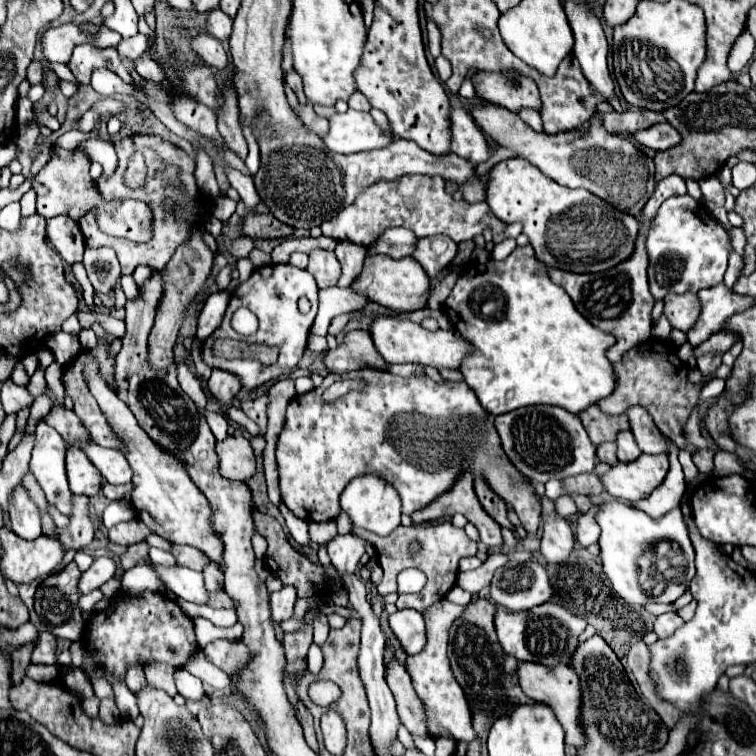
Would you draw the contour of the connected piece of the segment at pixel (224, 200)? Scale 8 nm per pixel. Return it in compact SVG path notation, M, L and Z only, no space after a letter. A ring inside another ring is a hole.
M218 197L218 199L214 201L212 215L224 223L224 221L228 221L230 215L236 211L236 205L238 205L238 203L232 201L230 197Z

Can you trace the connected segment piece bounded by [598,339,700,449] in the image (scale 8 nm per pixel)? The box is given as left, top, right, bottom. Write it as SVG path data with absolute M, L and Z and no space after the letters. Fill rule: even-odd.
M650 339L648 345L640 345L638 351L636 349L628 351L622 357L622 361L618 361L612 367L616 373L616 387L614 387L616 391L612 391L606 399L600 399L598 407L604 413L620 415L630 405L642 405L652 415L652 419L656 421L656 427L666 437L670 437L680 449L688 447L688 443L682 435L682 427L688 421L692 407L698 403L700 391L698 391L696 383L686 381L688 367L678 359L676 347L666 341Z

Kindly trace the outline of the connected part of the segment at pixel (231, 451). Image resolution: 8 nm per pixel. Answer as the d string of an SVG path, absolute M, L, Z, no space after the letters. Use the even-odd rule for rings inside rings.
M228 435L216 443L218 471L230 481L248 481L256 471L256 459L248 439L242 435Z

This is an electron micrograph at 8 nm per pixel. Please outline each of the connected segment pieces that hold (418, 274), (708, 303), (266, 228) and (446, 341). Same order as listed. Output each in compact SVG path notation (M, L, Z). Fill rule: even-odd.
M374 255L374 257L366 257L364 269L358 275L358 279L354 279L350 289L356 291L358 295L364 295L368 301L380 303L384 307L390 307L396 311L416 311L426 307L430 279L424 273L422 265L412 257L392 259L386 255Z
M718 283L714 287L710 287L710 289L698 291L698 299L700 299L700 305L702 305L700 317L698 317L696 325L686 333L688 335L688 343L692 347L700 345L710 335L718 333L722 323L730 315L740 313L740 311L748 309L754 303L752 299L742 297L742 295L734 293L732 289L728 289L724 283Z
M250 211L242 219L242 235L248 235L252 239L278 239L292 235L294 227L284 225L270 213L256 213Z
M378 317L370 325L370 335L376 351L386 359L386 363L422 363L432 365L436 369L450 367L458 369L462 357L470 351L470 345L460 337L458 331L428 331L420 323L412 323L408 319L396 317Z

